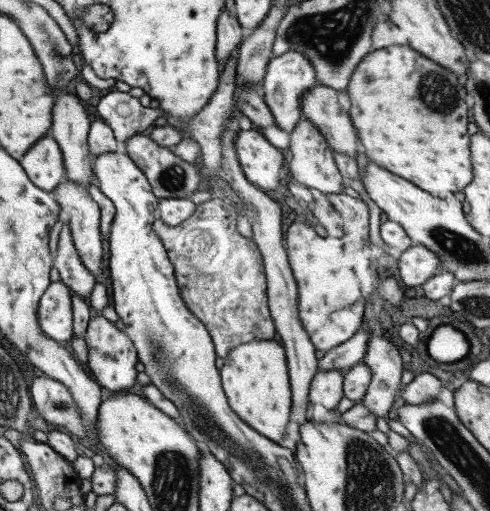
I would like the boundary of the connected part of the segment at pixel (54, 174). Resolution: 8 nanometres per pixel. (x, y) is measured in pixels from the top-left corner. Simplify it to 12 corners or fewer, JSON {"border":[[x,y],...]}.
{"border":[[50,132],[19,162],[29,180],[52,193],[66,179]]}

